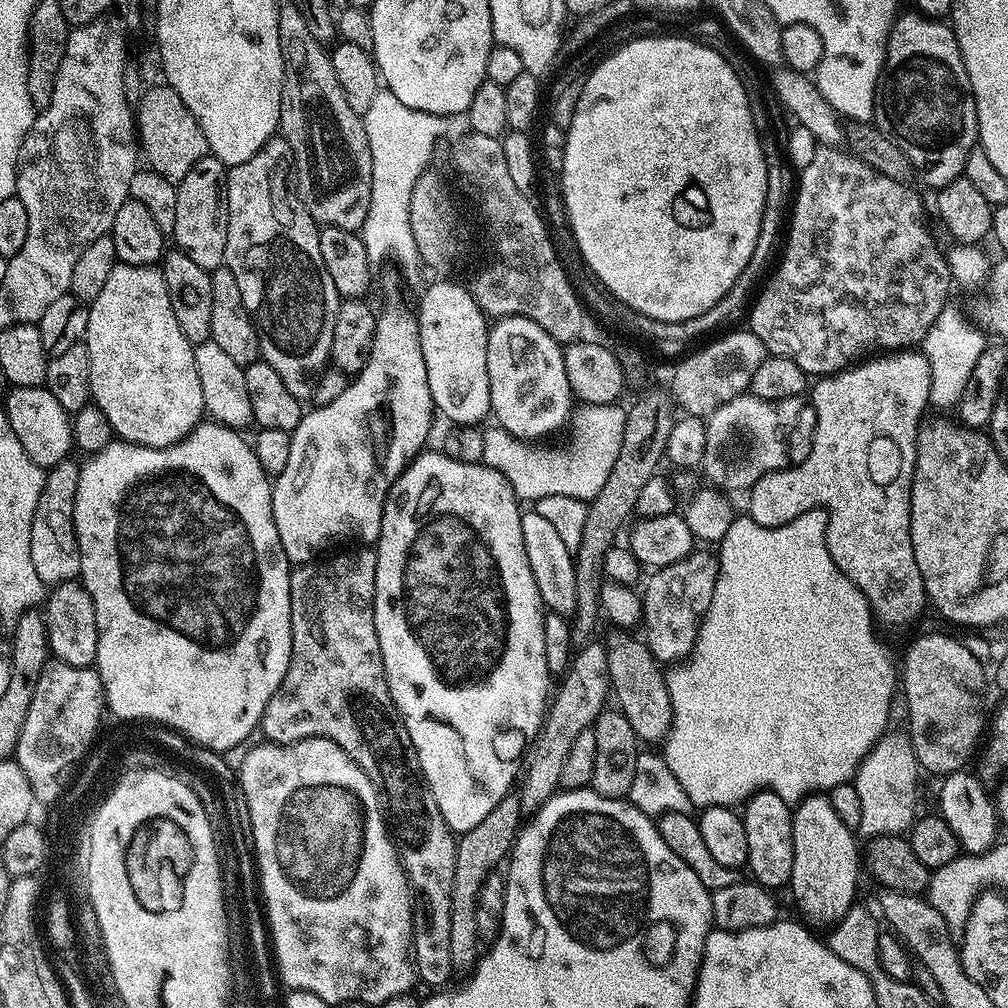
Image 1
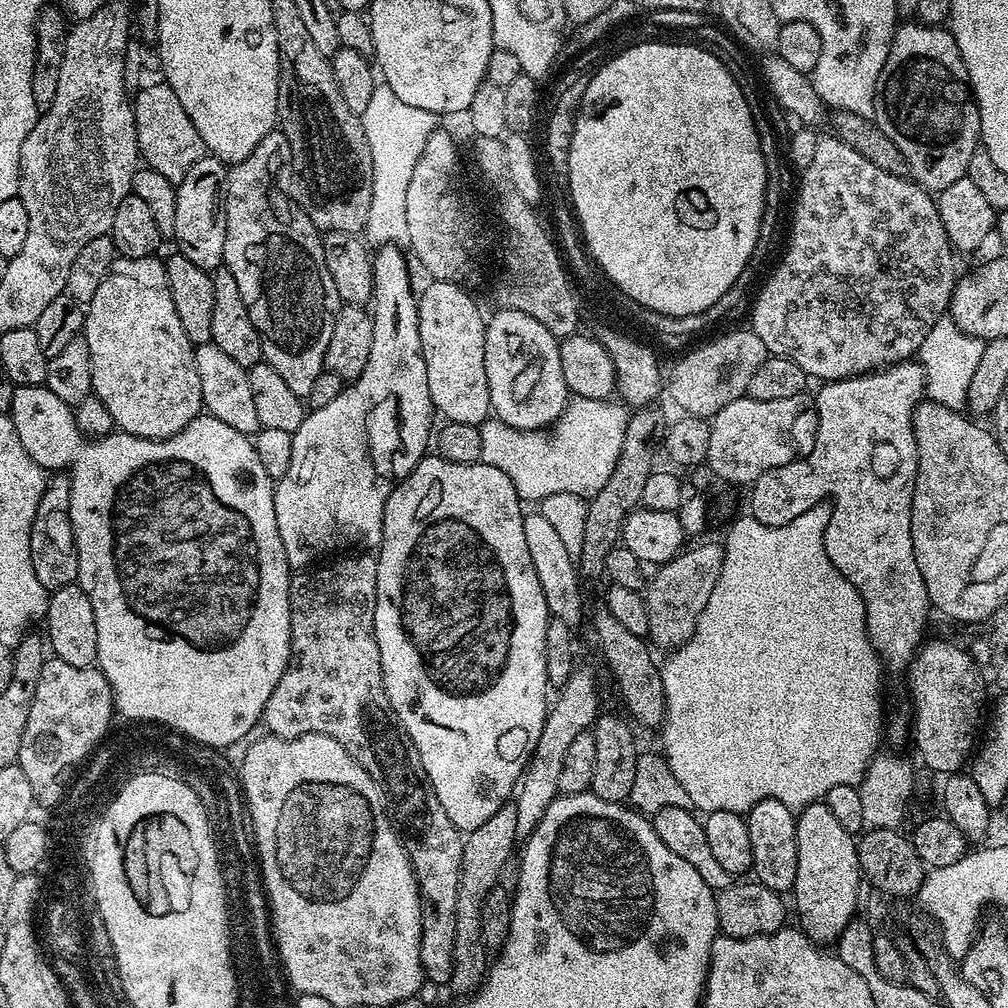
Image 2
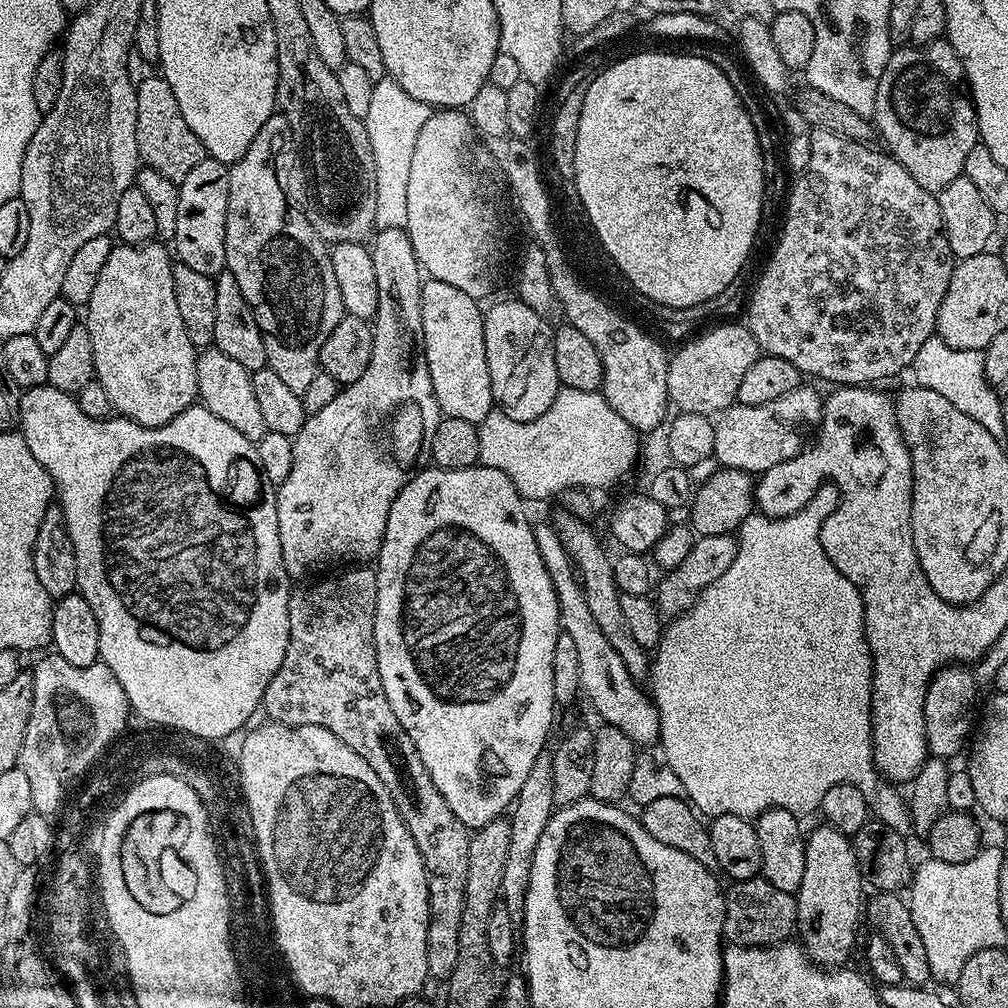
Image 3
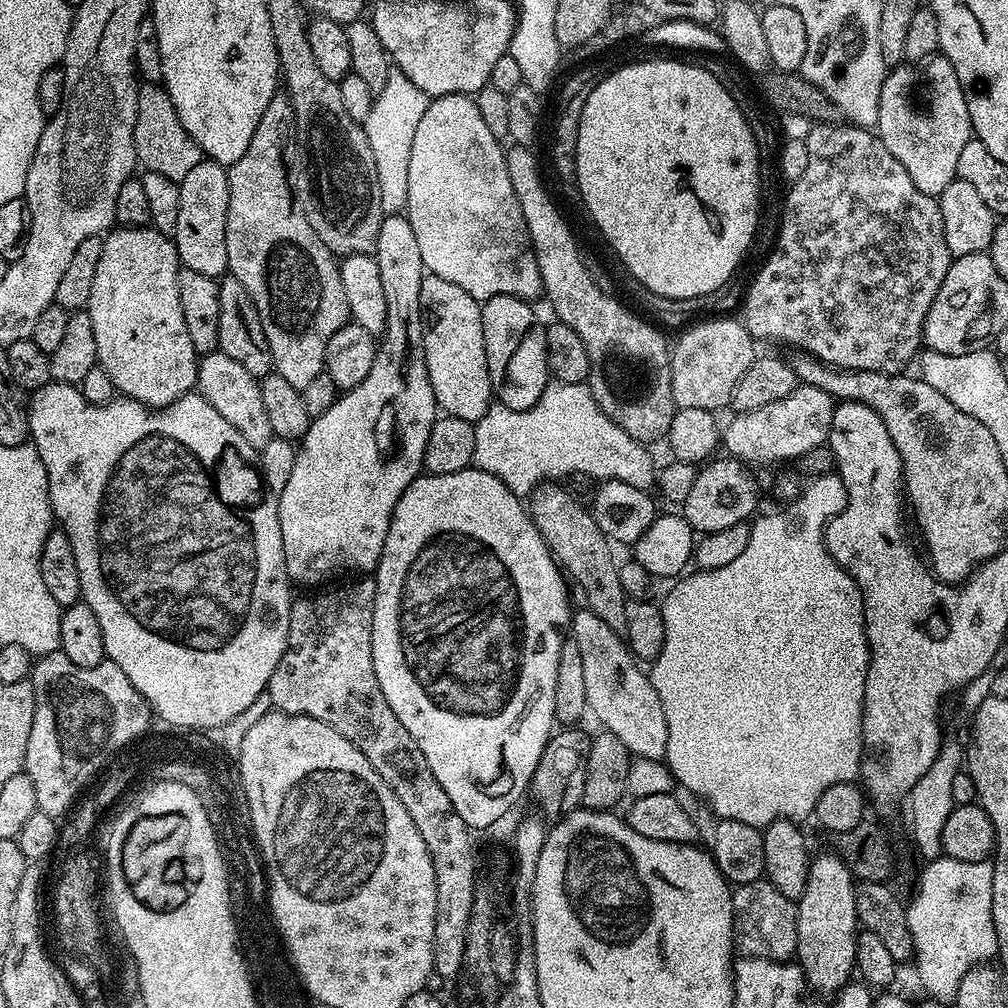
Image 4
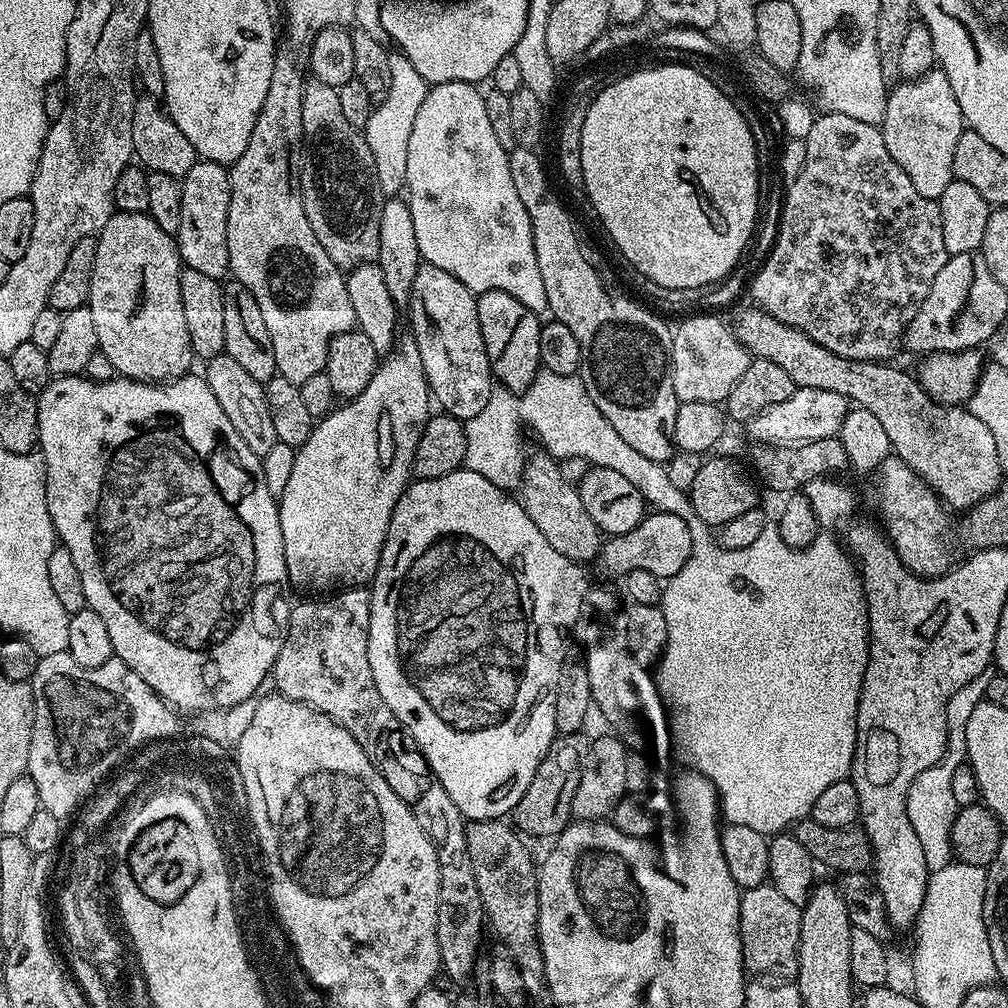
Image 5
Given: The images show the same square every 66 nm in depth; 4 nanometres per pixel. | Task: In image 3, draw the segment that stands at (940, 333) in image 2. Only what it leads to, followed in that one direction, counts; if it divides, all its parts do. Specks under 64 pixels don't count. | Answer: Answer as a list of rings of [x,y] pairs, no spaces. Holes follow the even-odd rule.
[[[933,334],[926,342],[922,342],[922,350],[914,358],[910,369],[916,375],[915,383],[922,388],[935,390],[942,398],[949,400],[962,414],[970,414],[974,422],[982,422],[986,430],[996,437],[1003,437],[1004,408],[996,397],[997,389],[989,385],[984,373],[984,353],[981,350],[958,350],[950,346],[938,334]]]

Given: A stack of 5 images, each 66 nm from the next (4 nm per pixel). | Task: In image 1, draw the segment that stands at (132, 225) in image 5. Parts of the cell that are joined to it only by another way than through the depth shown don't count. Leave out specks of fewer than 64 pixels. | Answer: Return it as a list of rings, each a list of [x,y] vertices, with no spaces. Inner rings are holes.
[[[118,262],[110,270],[106,286],[88,304],[86,343],[90,354],[91,403],[106,414],[106,422],[110,422],[119,439],[143,448],[169,448],[189,436],[201,423],[205,411],[202,382],[198,382],[198,370],[194,366],[194,346],[174,318],[170,294],[166,294],[166,278],[159,267]]]

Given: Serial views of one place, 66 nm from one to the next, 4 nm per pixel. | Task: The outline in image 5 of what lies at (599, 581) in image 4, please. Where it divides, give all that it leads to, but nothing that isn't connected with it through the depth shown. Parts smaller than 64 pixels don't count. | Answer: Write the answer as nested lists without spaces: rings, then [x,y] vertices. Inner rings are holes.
[[[543,450],[537,453],[537,456],[529,455],[524,462],[524,473],[518,489],[521,506],[526,510],[526,514],[530,514],[530,522],[538,526],[542,538],[546,538],[546,542],[550,542],[550,546],[558,550],[558,554],[577,562],[595,561],[600,555],[602,533],[598,526],[594,526],[590,514],[586,514],[579,487],[564,477],[564,472],[560,469],[563,467],[556,457],[549,456]]]

